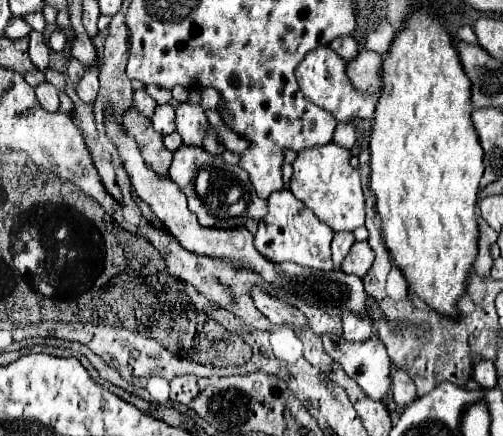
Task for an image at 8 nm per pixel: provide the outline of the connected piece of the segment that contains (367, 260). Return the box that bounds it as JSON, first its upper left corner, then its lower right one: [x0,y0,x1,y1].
[343,242,373,278]

